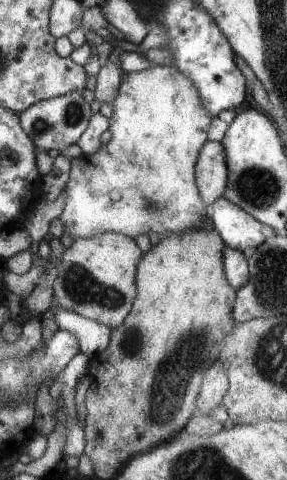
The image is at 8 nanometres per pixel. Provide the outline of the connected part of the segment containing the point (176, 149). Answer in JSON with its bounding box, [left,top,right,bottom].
[59,65,214,240]

